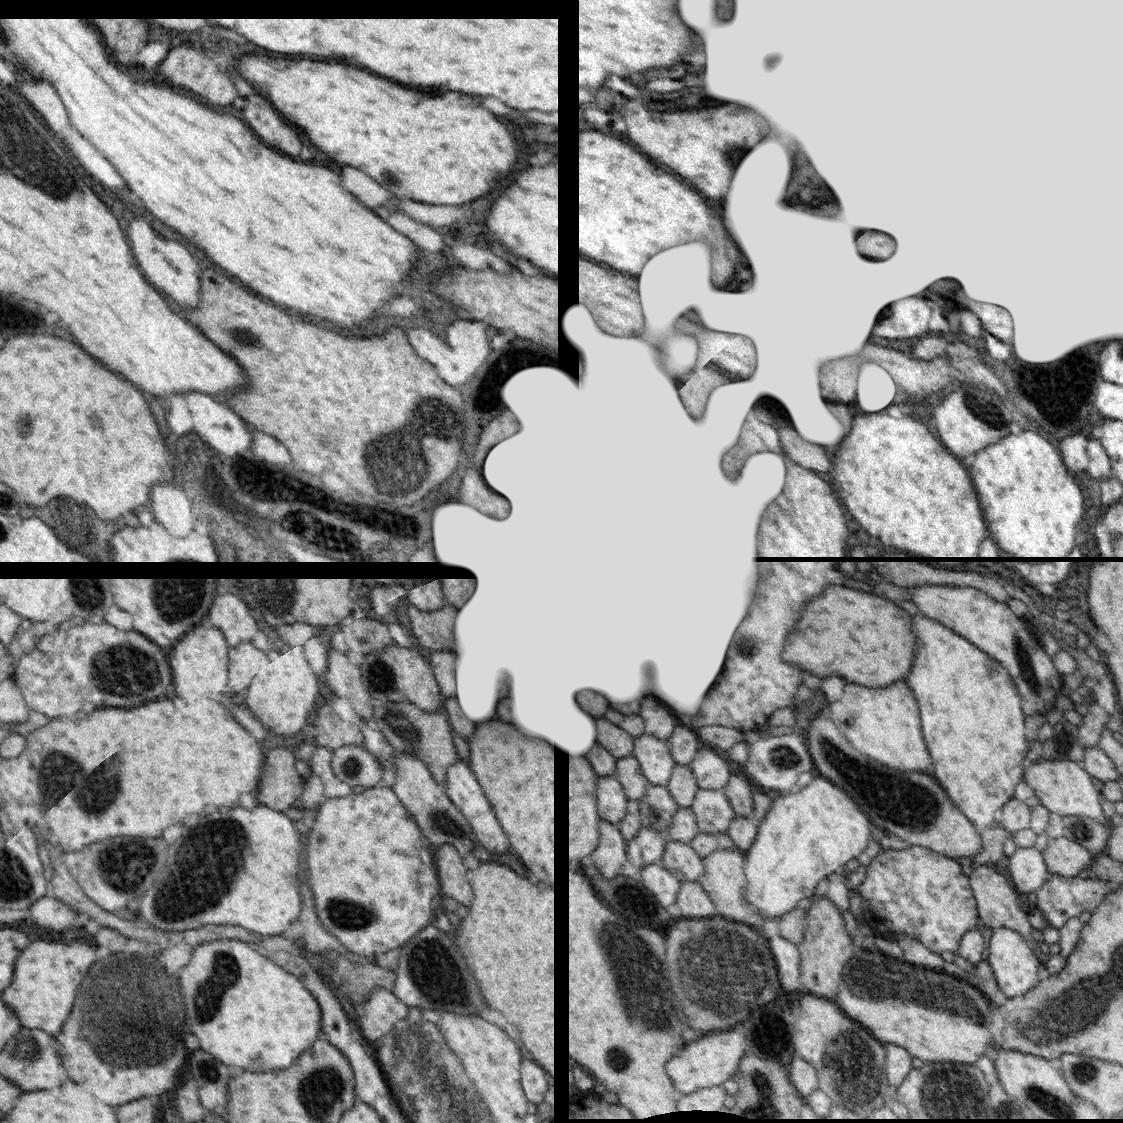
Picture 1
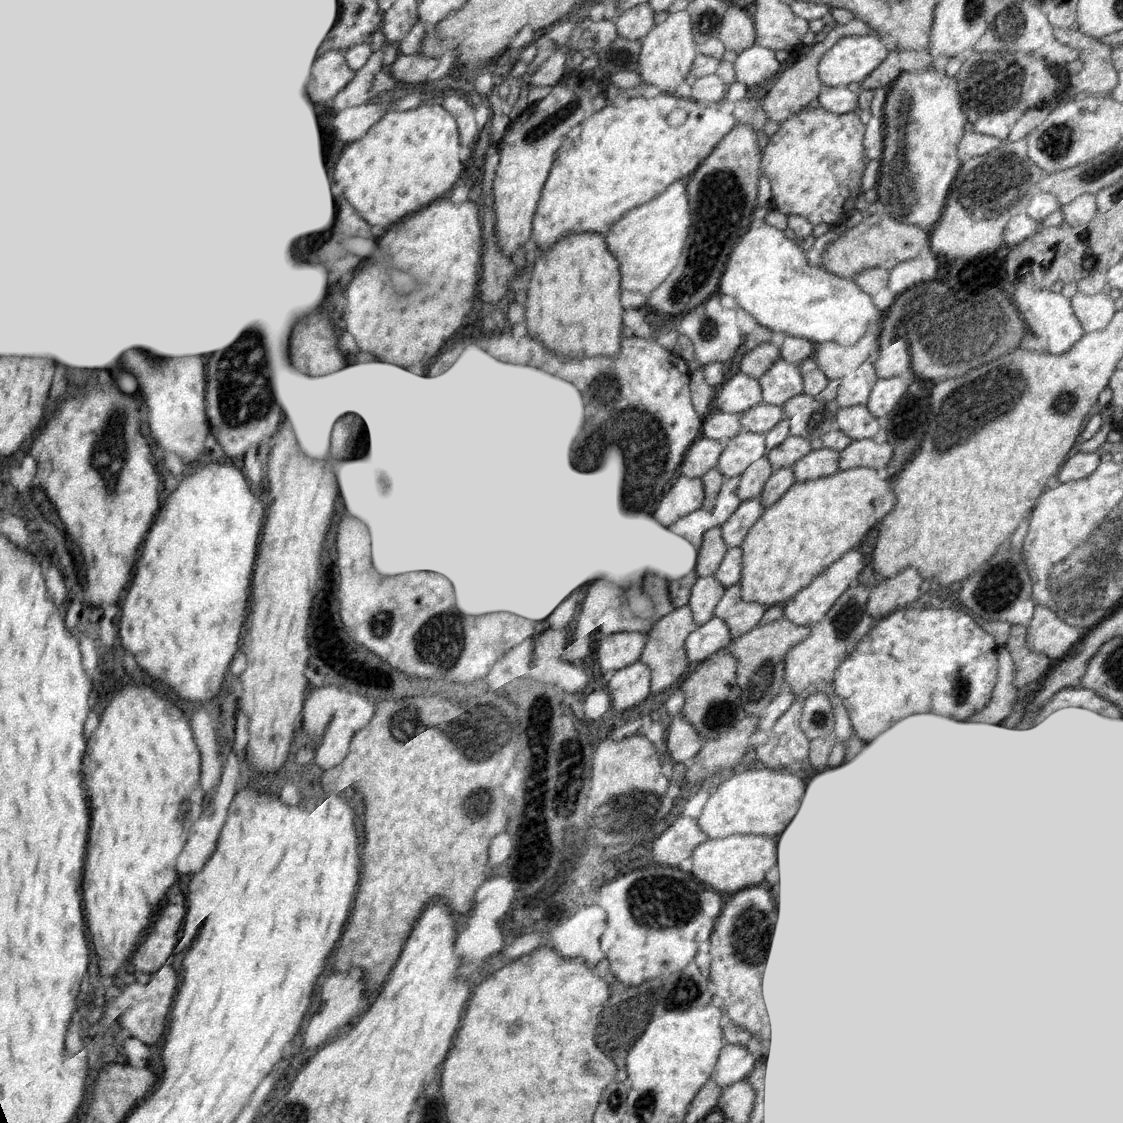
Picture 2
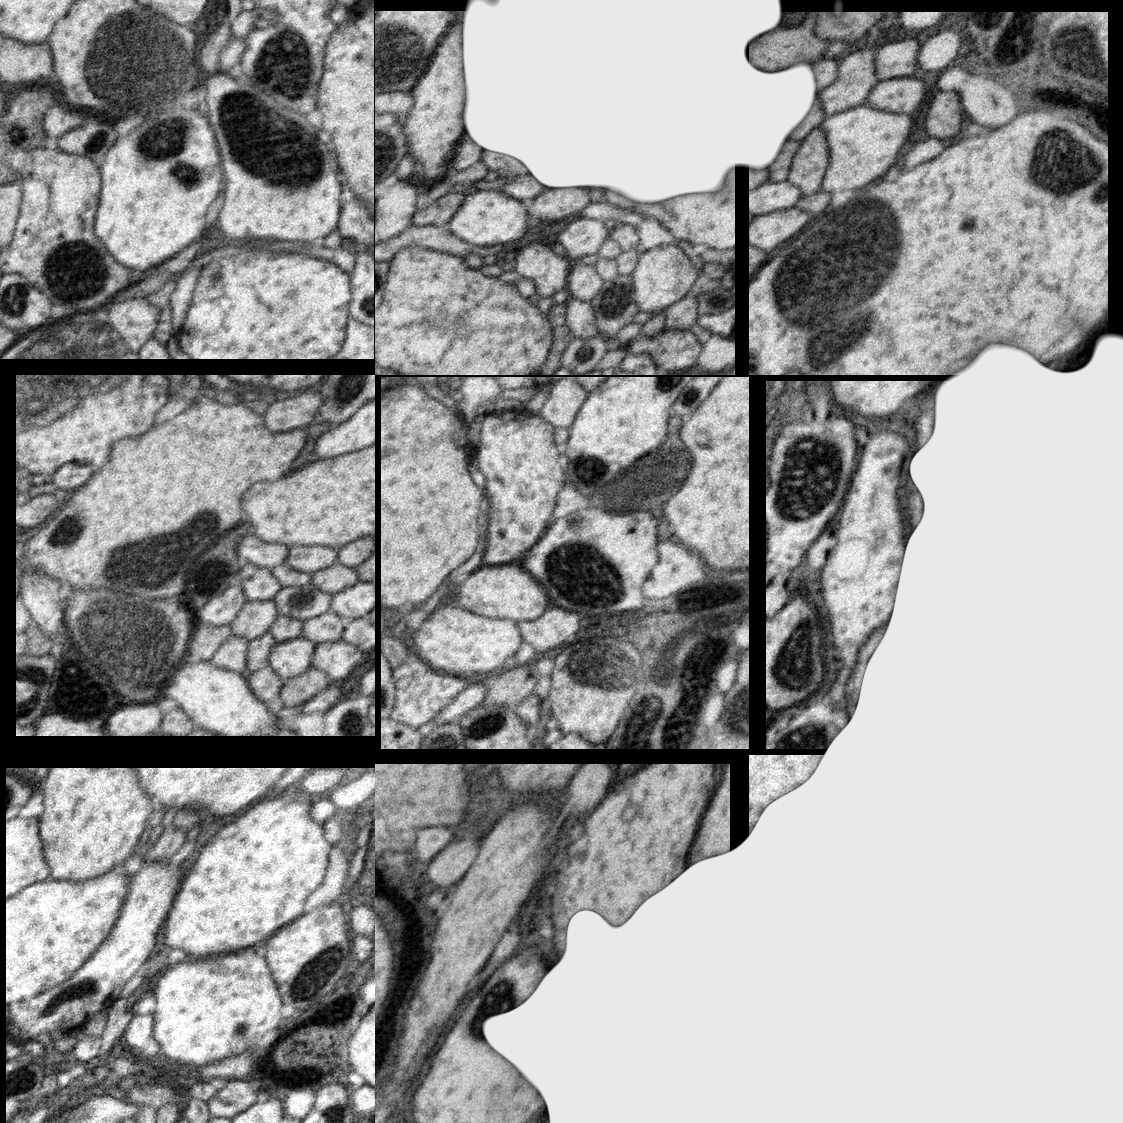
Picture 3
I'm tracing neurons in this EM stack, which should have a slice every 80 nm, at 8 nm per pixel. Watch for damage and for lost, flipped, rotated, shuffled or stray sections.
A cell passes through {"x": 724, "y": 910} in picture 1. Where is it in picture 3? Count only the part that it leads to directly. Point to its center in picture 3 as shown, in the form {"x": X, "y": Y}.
{"x": 232, "y": 654}

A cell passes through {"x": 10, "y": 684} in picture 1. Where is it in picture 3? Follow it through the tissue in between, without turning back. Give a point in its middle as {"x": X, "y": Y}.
{"x": 476, "y": 389}

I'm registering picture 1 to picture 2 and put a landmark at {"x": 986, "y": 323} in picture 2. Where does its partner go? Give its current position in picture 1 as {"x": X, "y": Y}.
{"x": 708, "y": 1002}

